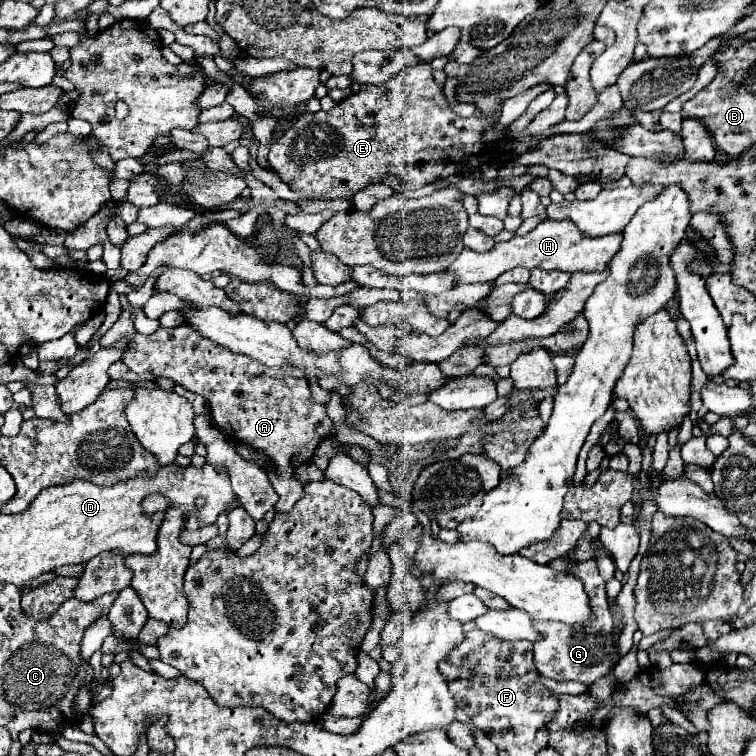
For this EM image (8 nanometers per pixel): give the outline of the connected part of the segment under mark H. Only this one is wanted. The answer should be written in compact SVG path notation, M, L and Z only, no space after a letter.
M542 221L536 225L536 229L532 229L530 233L522 235L522 237L514 237L510 241L502 241L496 243L490 251L472 251L468 247L462 249L462 253L456 257L456 261L444 269L444 273L454 277L454 287L462 285L462 283L490 283L494 281L498 275L502 275L508 269L514 267L526 267L526 269L534 269L534 267L542 267L542 269L556 269L556 271L564 271L564 273L576 273L576 271L602 271L602 267L606 267L606 263L618 253L622 243L622 235L620 233L612 233L612 235L604 235L604 237L594 237L590 239L588 235L582 235L582 231L574 229L570 221Z

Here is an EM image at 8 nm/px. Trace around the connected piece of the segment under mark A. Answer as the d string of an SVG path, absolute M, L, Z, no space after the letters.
M180 325L180 327L174 327L174 329L158 329L150 337L144 337L144 335L138 333L134 343L132 343L132 349L122 355L122 361L134 373L154 373L156 377L168 377L174 383L206 397L214 423L232 441L240 441L240 443L248 445L250 449L260 451L268 459L266 473L268 473L274 491L280 497L276 507L274 507L276 513L290 513L290 509L296 505L296 501L302 499L304 483L296 477L296 469L302 463L312 459L314 449L318 447L318 443L322 439L326 439L328 435L336 435L334 421L326 415L328 405L326 403L316 403L312 399L310 383L302 375L302 371L298 371L296 367L290 367L290 365L282 365L282 367L276 367L276 369L264 367L264 365L260 365L258 361L254 361L246 355L232 353L226 347L218 347L216 343L206 341L190 325Z

